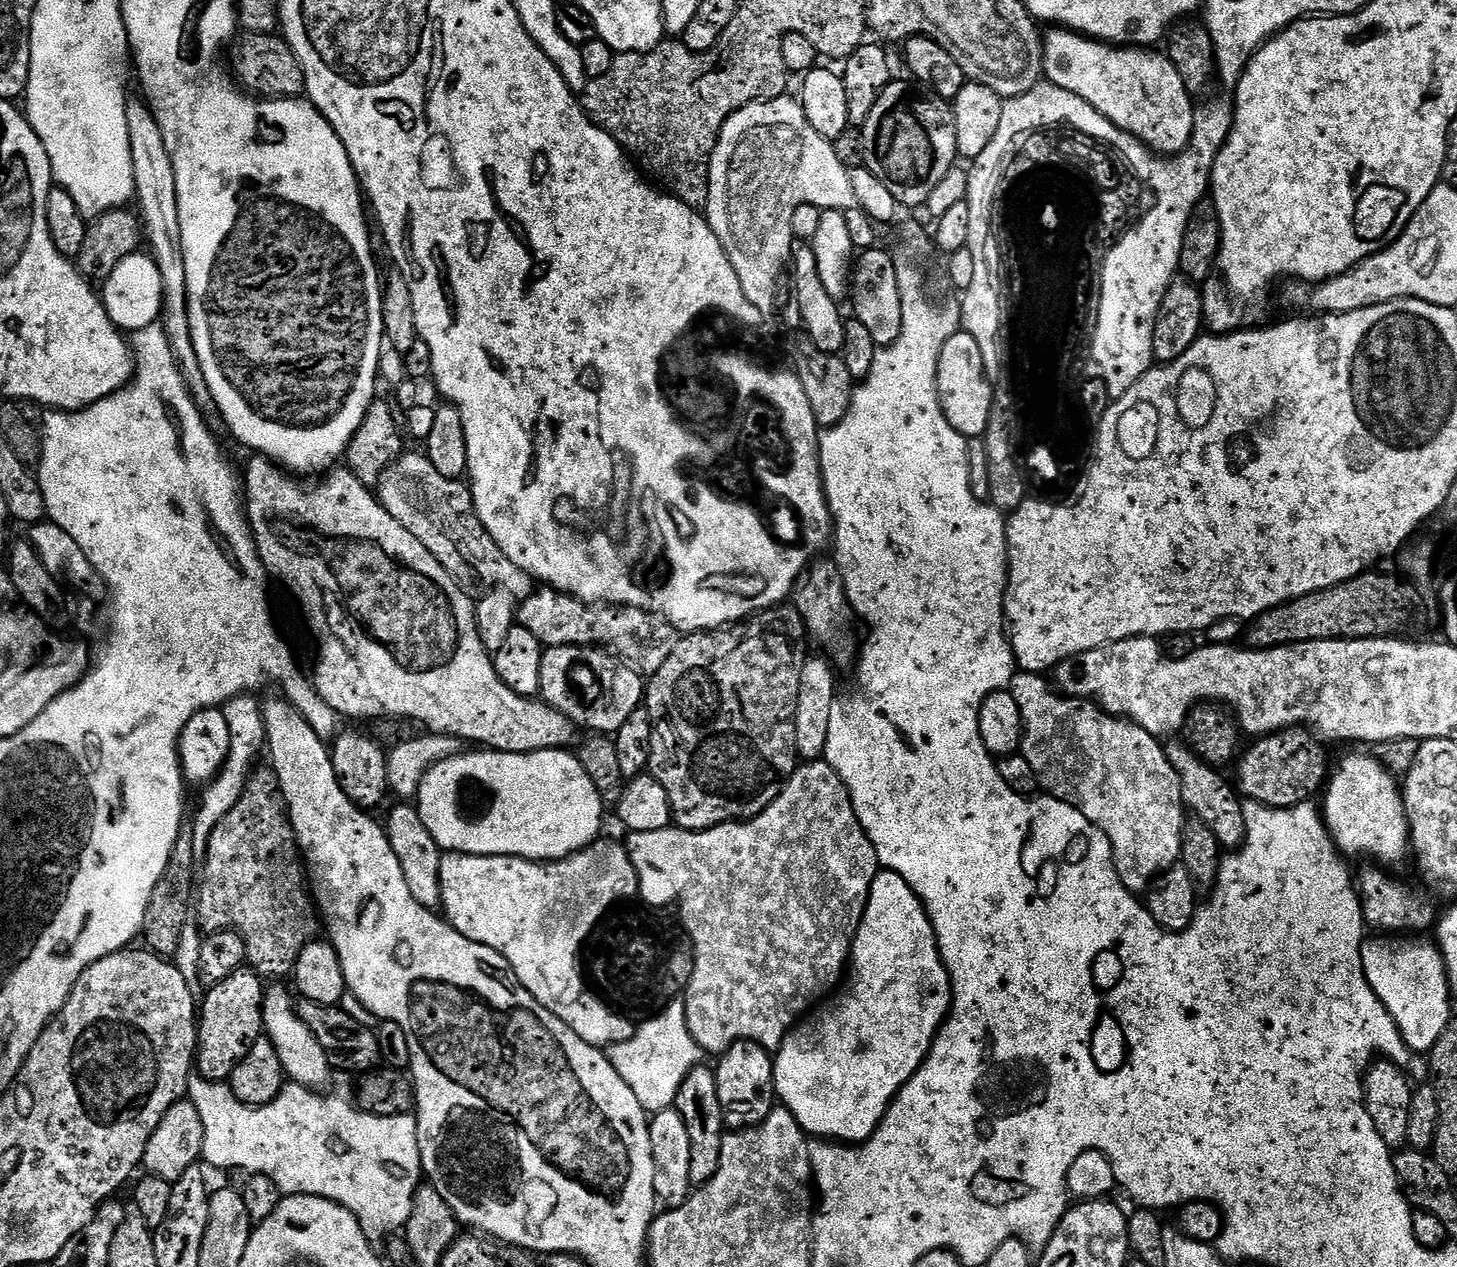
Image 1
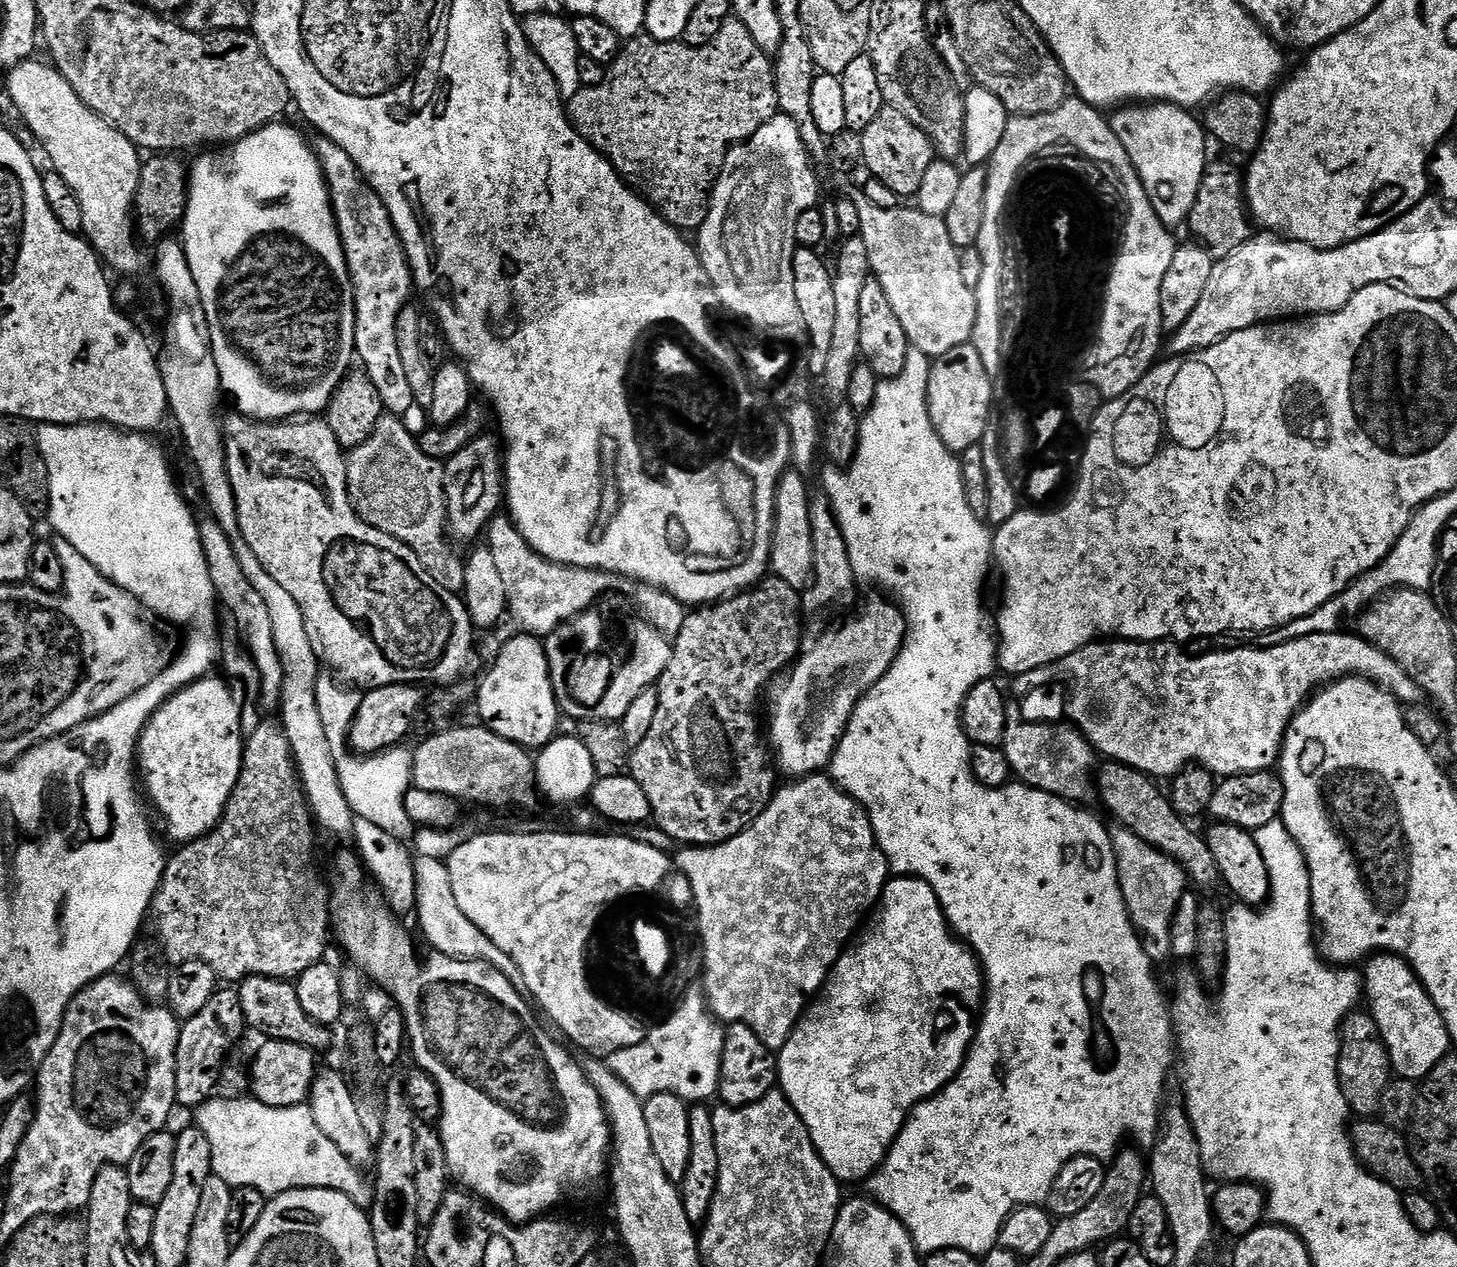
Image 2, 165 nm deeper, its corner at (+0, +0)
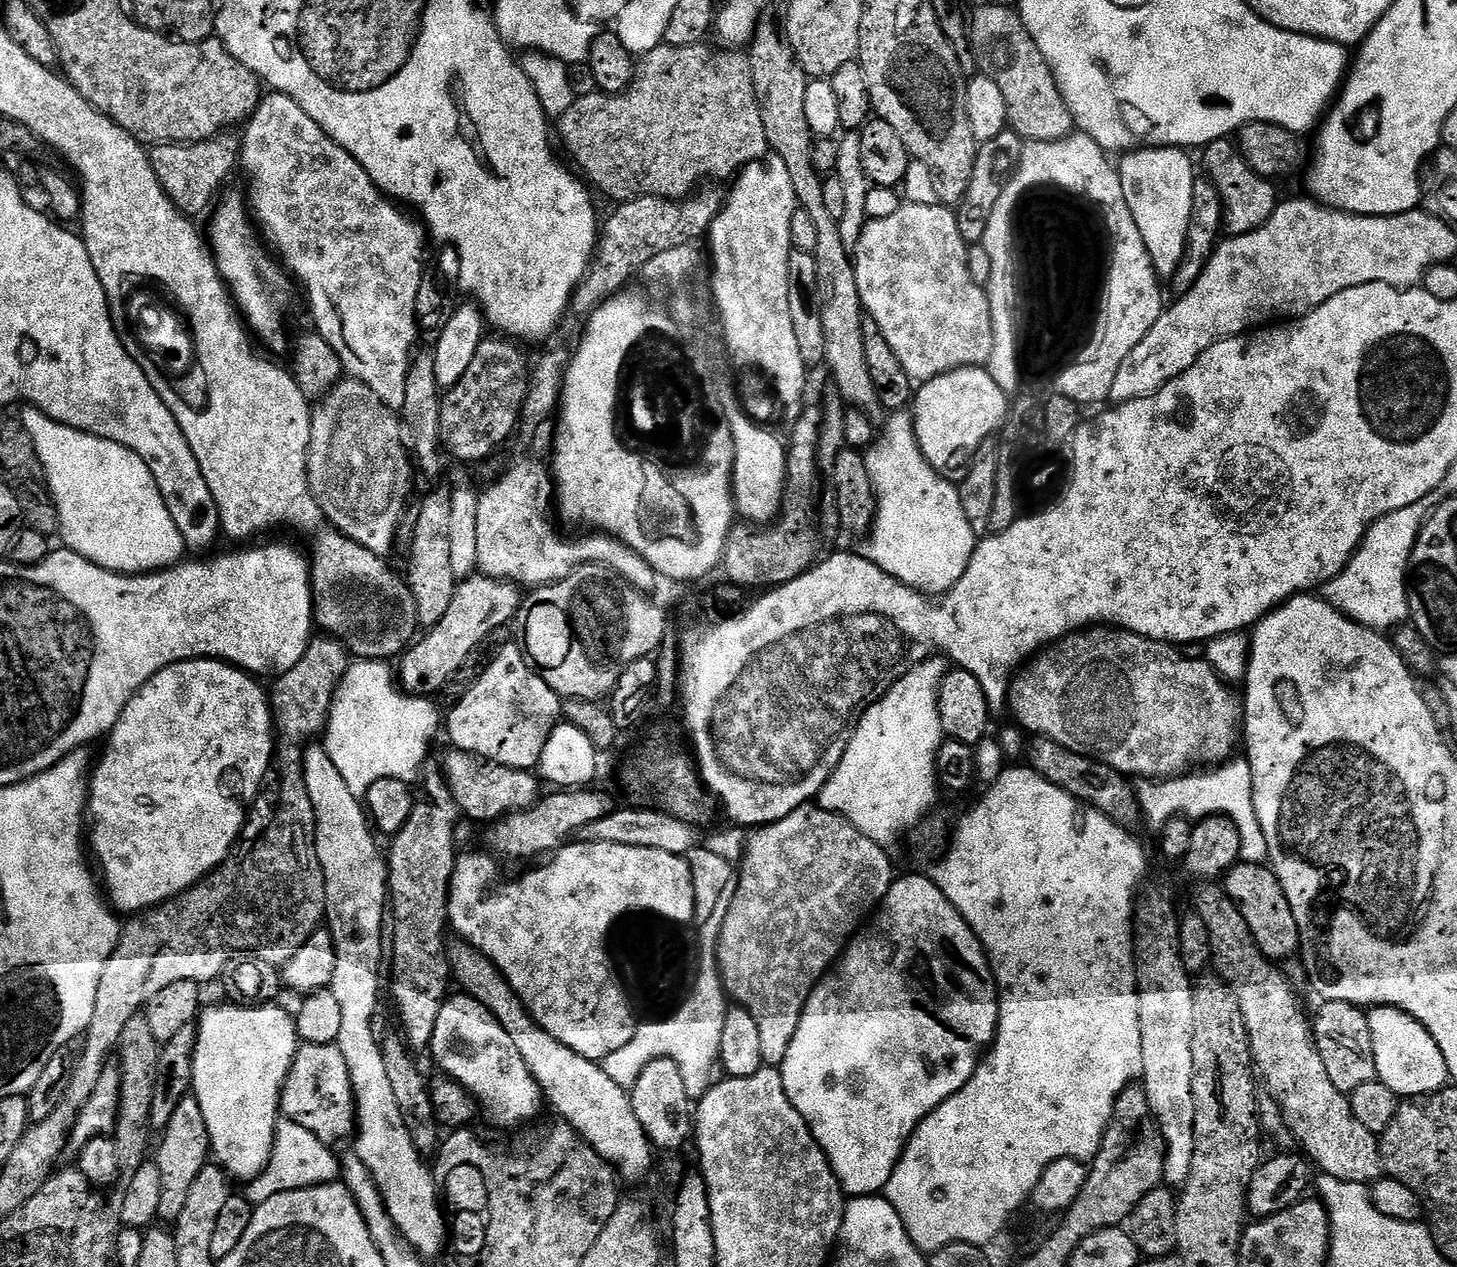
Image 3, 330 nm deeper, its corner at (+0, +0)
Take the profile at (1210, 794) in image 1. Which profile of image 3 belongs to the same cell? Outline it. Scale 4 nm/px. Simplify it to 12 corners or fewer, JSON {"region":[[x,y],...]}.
{"region":[[1237,862],[1224,893],[1273,962],[1300,951],[1294,910],[1264,864]]}

